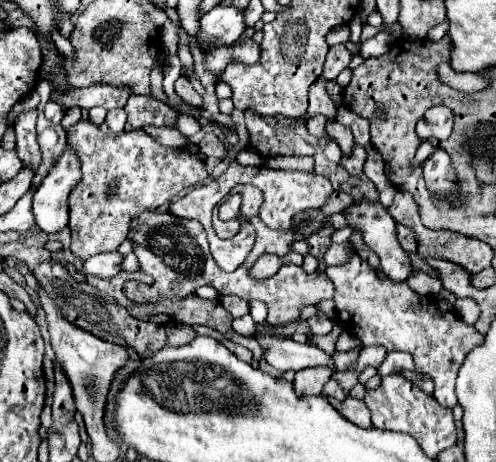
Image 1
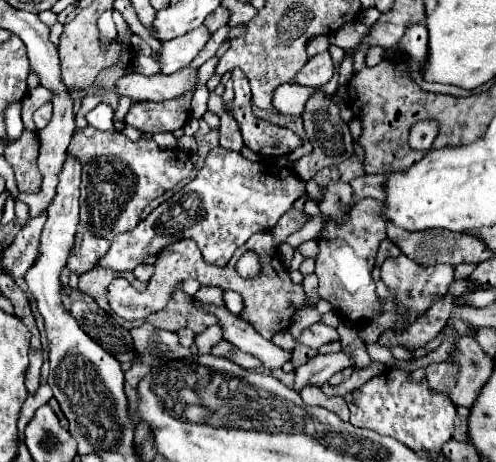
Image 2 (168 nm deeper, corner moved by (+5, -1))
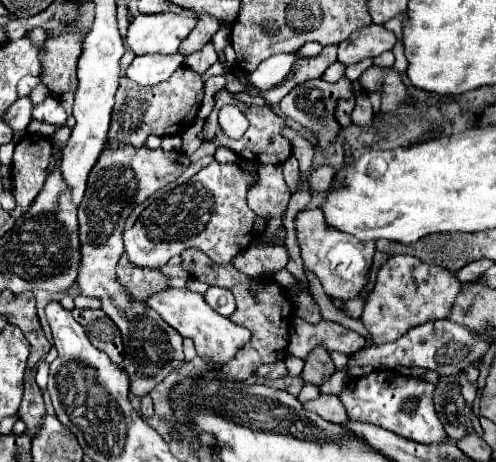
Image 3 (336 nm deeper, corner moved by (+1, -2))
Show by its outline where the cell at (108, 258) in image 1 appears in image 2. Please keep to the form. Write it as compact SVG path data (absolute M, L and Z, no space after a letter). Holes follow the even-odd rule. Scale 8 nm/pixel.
M217 147L209 153L205 159L203 169L197 173L193 181L189 181L181 191L177 191L169 201L161 203L157 209L153 209L145 219L139 221L139 225L133 231L121 233L113 239L111 249L99 259L99 267L113 269L113 271L133 271L139 263L143 263L147 257L157 255L163 247L171 245L177 239L195 239L205 261L209 265L227 265L233 257L235 250L251 237L251 233L257 231L269 231L277 225L283 213L293 209L295 201L301 199L307 193L307 183L301 181L291 167L279 167L279 165L265 165L265 163L253 163L245 159L241 153L227 151L223 147Z

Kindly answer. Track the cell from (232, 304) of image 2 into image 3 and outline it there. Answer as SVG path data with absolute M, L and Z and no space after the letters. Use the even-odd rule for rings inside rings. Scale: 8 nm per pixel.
M209 288L205 294L203 294L205 302L217 312L217 314L223 314L223 316L231 316L233 310L235 310L235 300L233 300L233 294L225 288Z

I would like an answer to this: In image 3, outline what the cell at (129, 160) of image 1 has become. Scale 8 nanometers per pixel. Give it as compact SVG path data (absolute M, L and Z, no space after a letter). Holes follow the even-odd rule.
M125 146L119 150L105 150L97 164L93 166L87 182L87 192L83 202L79 204L79 236L81 236L81 270L77 284L83 296L99 298L101 310L117 324L121 330L125 360L123 370L129 376L131 394L145 396L149 394L167 374L177 370L183 364L183 336L175 332L175 328L167 326L155 310L149 306L127 298L123 286L119 286L115 278L117 260L123 254L123 228L125 220L137 202L143 202L151 194L155 194L161 186L177 180L189 166L189 158L175 150L165 152L161 148L133 148Z

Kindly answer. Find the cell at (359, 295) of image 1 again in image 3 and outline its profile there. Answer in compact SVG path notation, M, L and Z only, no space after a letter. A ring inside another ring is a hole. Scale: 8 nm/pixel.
M319 208L301 210L295 218L295 230L297 230L297 242L301 248L305 270L313 272L319 278L327 296L341 300L355 298L369 280L369 268L371 268L369 258L373 258L375 254L375 242L359 242L357 238L351 238L351 234L343 234L333 228L327 228L323 220L323 212Z

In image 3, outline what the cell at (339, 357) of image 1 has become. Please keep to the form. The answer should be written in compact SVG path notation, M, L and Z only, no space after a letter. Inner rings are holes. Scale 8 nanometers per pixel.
M336 371L329 378L329 382L325 382L321 386L321 394L335 394L335 396L338 396L351 380L352 378L348 375L347 371Z

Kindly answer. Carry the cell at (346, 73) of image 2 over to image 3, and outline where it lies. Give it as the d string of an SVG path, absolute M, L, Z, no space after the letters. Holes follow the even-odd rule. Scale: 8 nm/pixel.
M369 24L351 34L351 38L343 40L337 46L337 62L349 66L361 62L365 58L375 58L395 46L397 38L393 32L385 30L385 26Z

